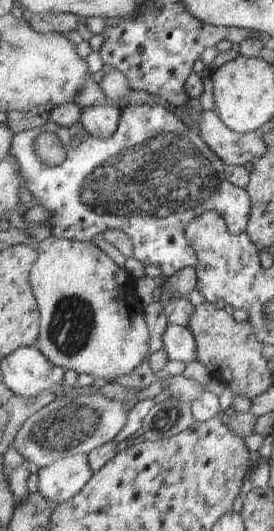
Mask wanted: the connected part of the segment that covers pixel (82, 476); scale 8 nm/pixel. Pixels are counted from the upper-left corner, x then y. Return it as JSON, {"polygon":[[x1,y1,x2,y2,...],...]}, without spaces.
{"polygon":[[77,454,58,459,54,464,38,470,39,491,49,500,60,504,73,499,89,483,94,476,87,454]]}

